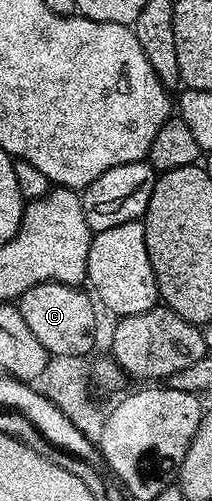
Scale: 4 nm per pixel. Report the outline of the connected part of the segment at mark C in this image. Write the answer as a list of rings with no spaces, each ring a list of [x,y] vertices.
[[[45,281],[28,287],[28,291],[24,291],[24,295],[17,298],[16,304],[20,315],[24,315],[24,323],[28,323],[32,335],[36,335],[36,340],[51,357],[60,355],[86,357],[89,354],[89,349],[94,345],[96,305],[85,288]]]

